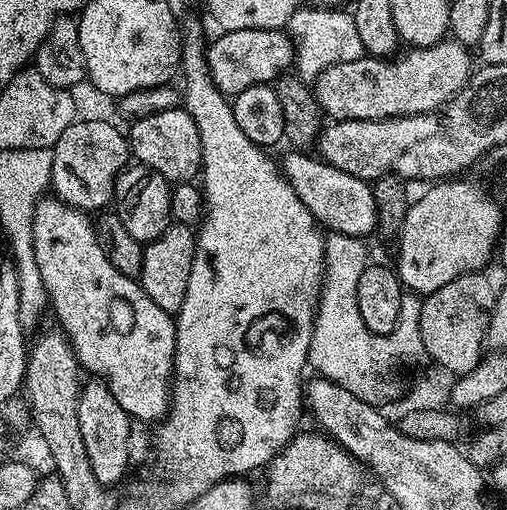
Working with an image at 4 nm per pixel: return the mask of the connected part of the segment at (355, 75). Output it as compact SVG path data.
M452 38L441 40L430 48L410 47L405 51L409 52L402 51L396 58L378 58L366 54L355 62L343 62L323 70L323 74L315 81L322 113L333 120L393 120L397 116L435 112L444 108L458 92L465 89L475 72L473 60L469 57L472 56L470 49Z

